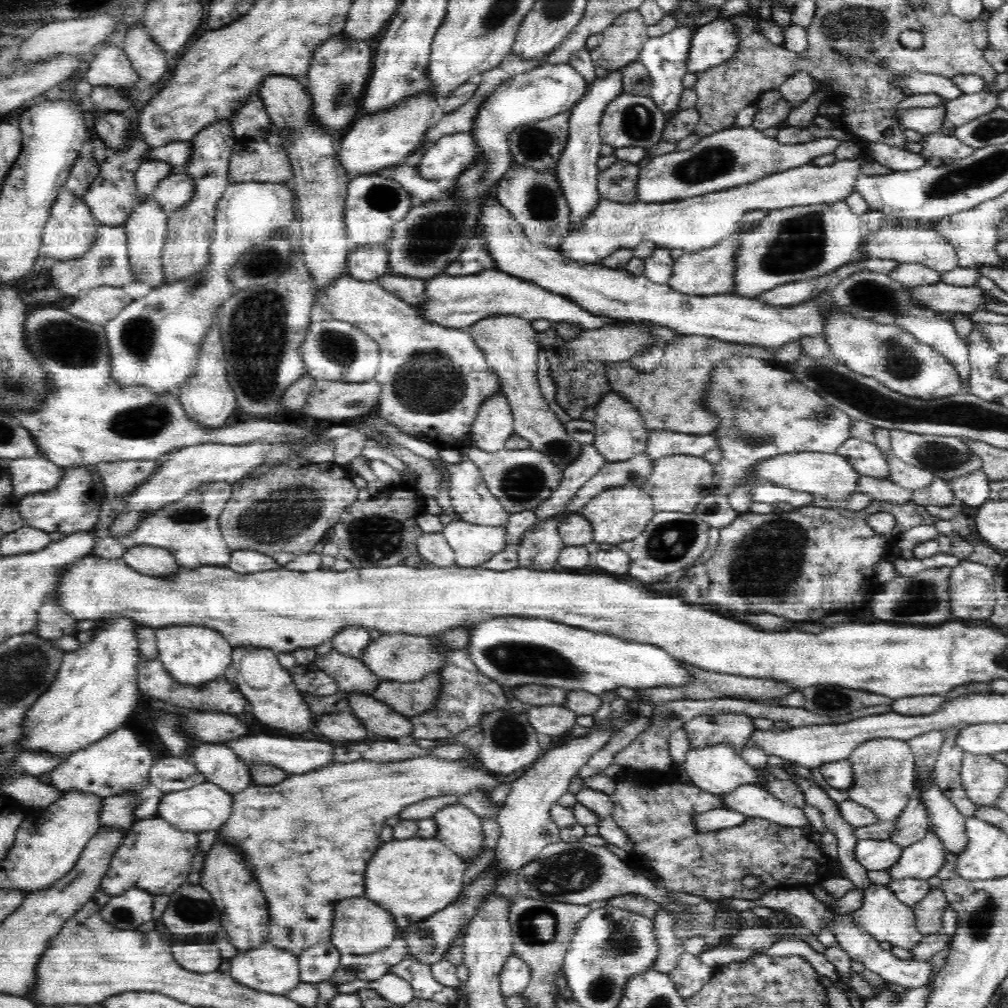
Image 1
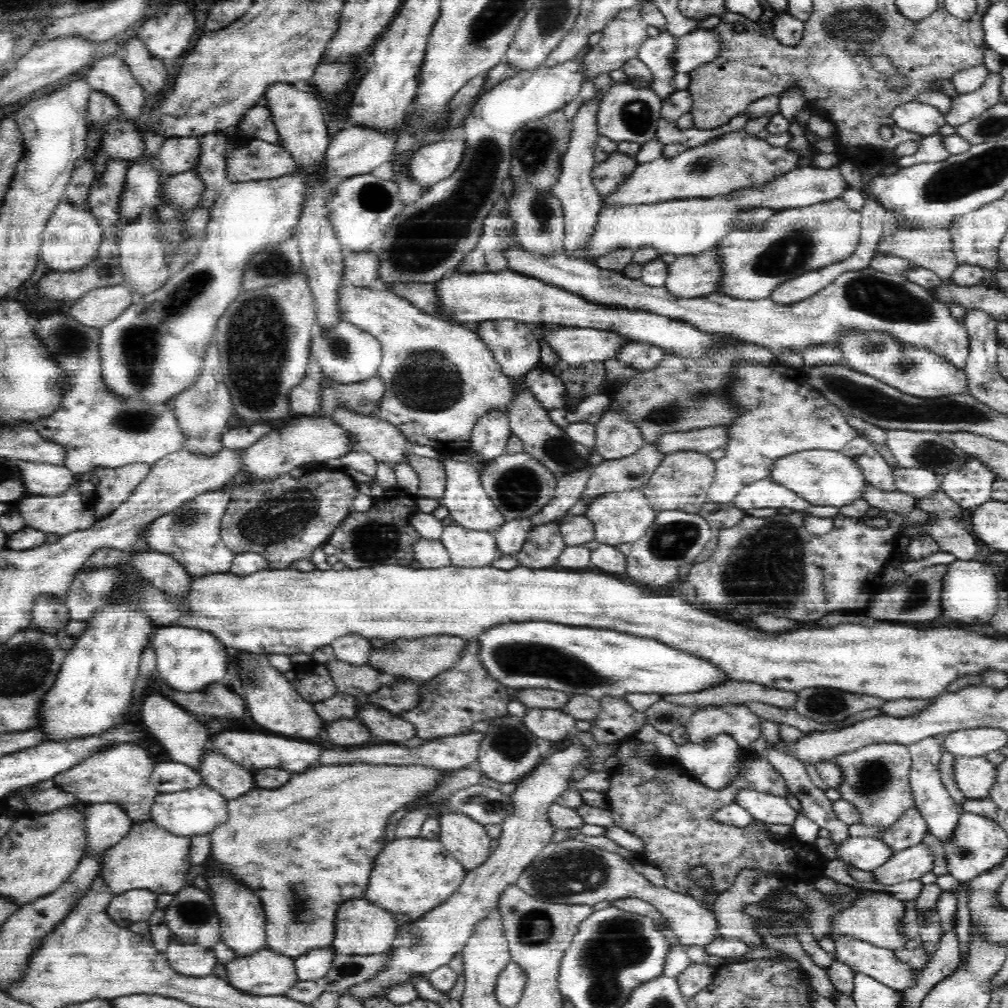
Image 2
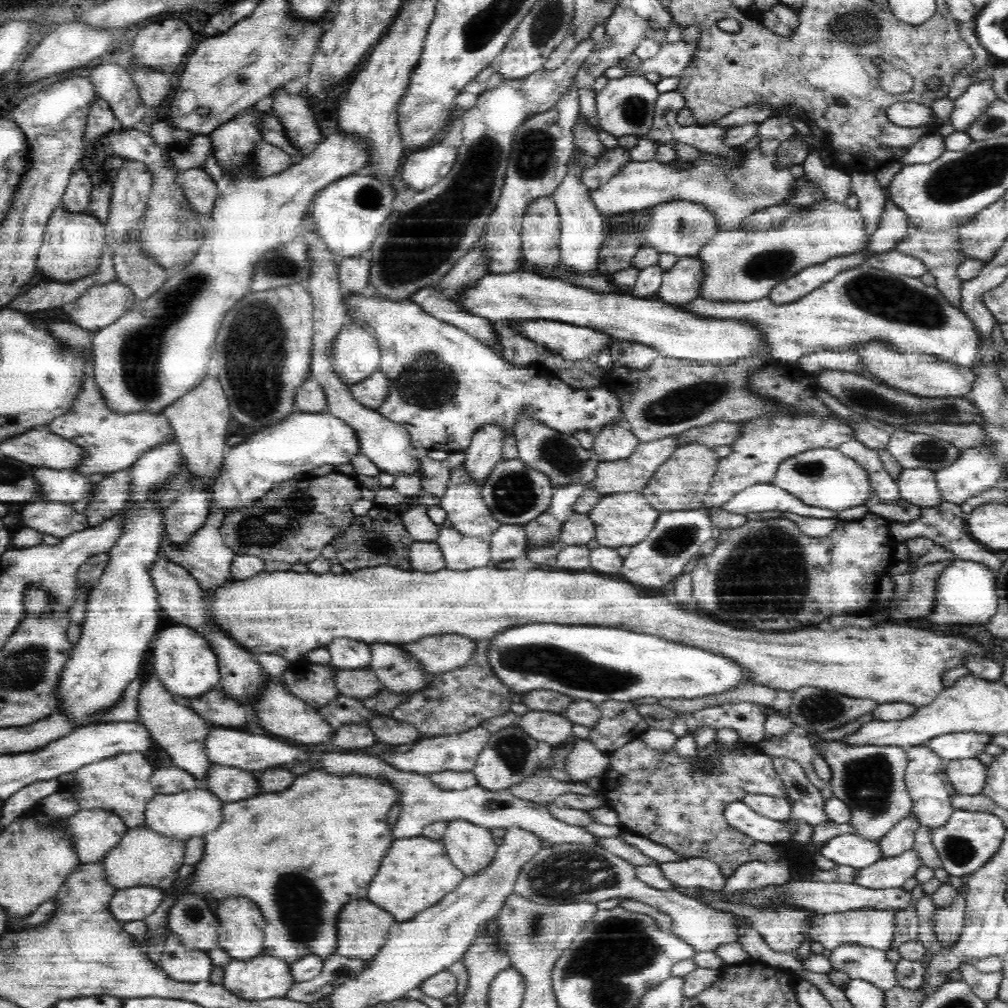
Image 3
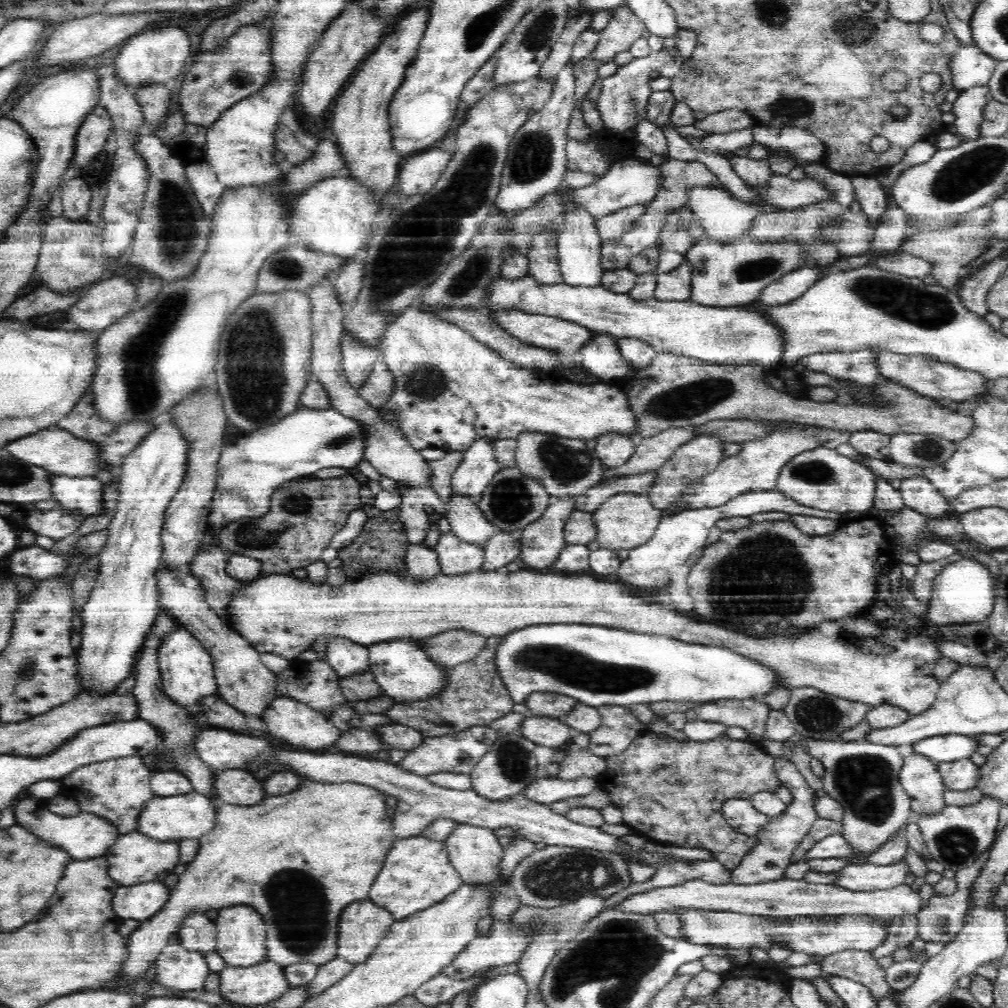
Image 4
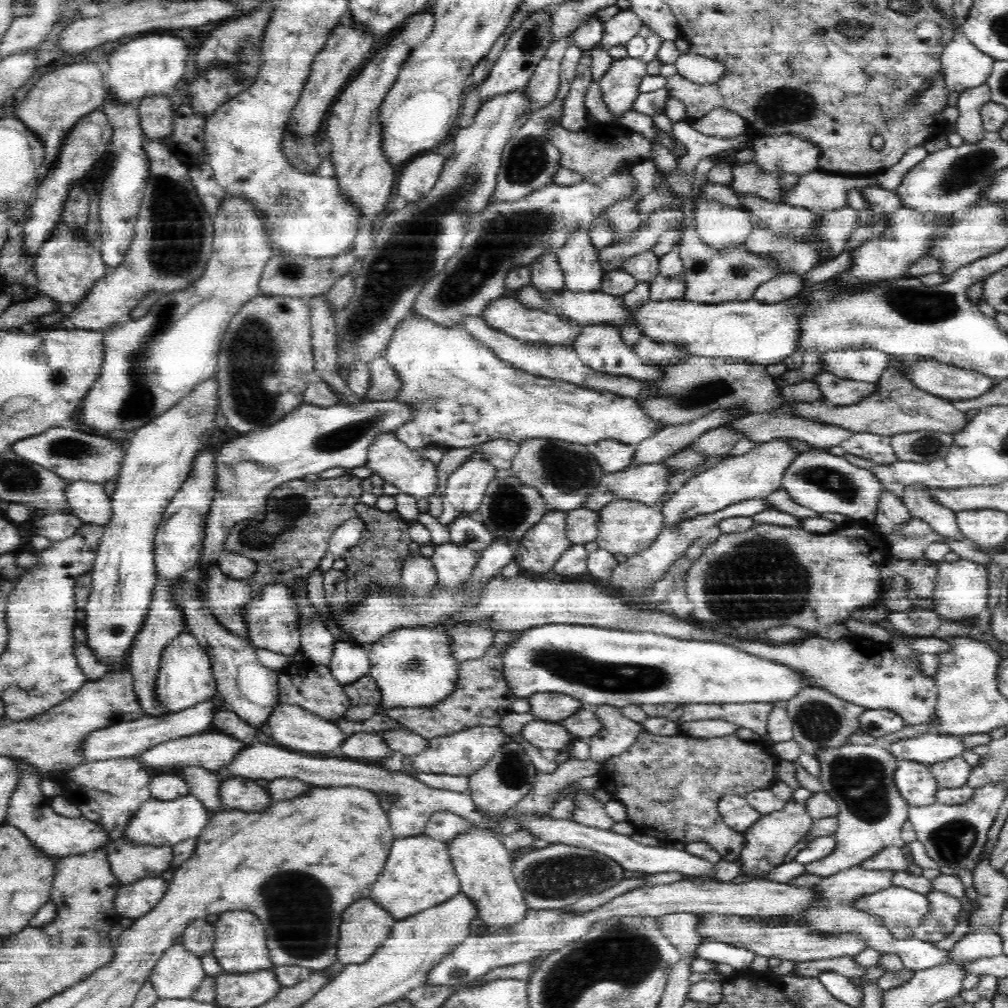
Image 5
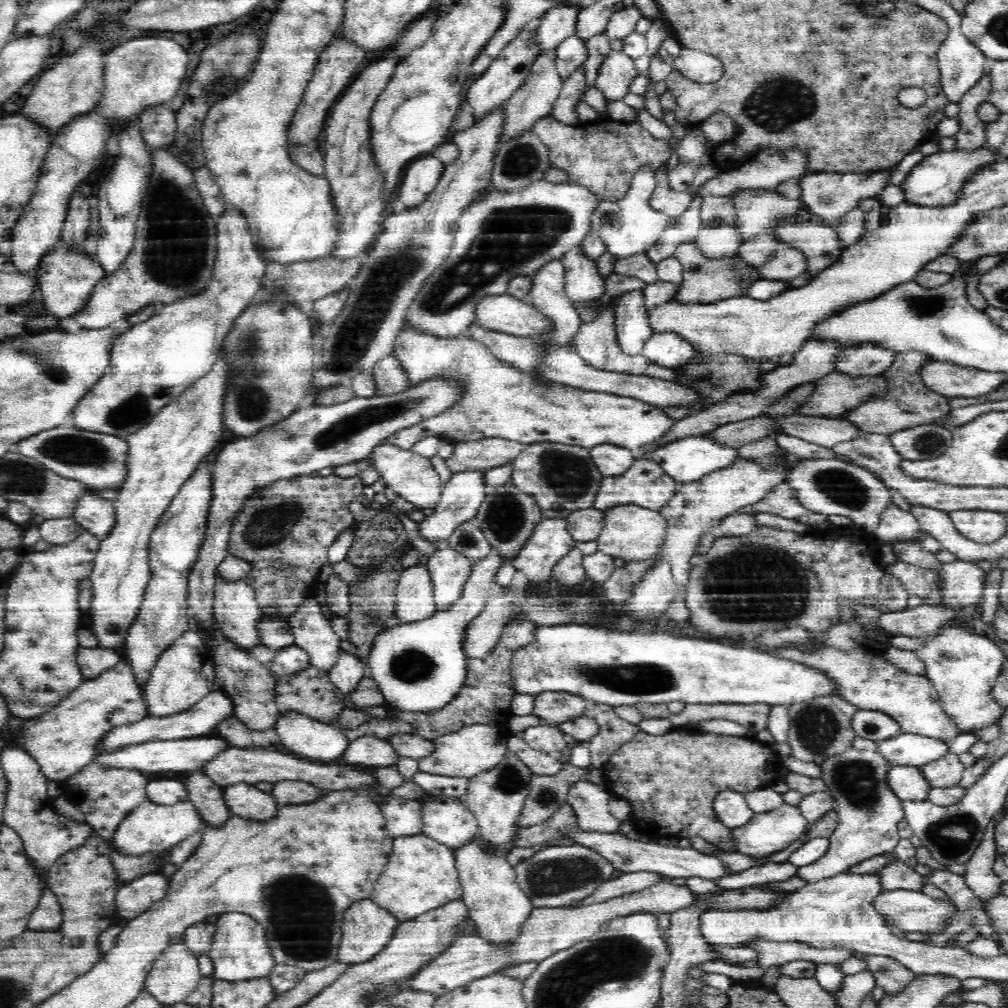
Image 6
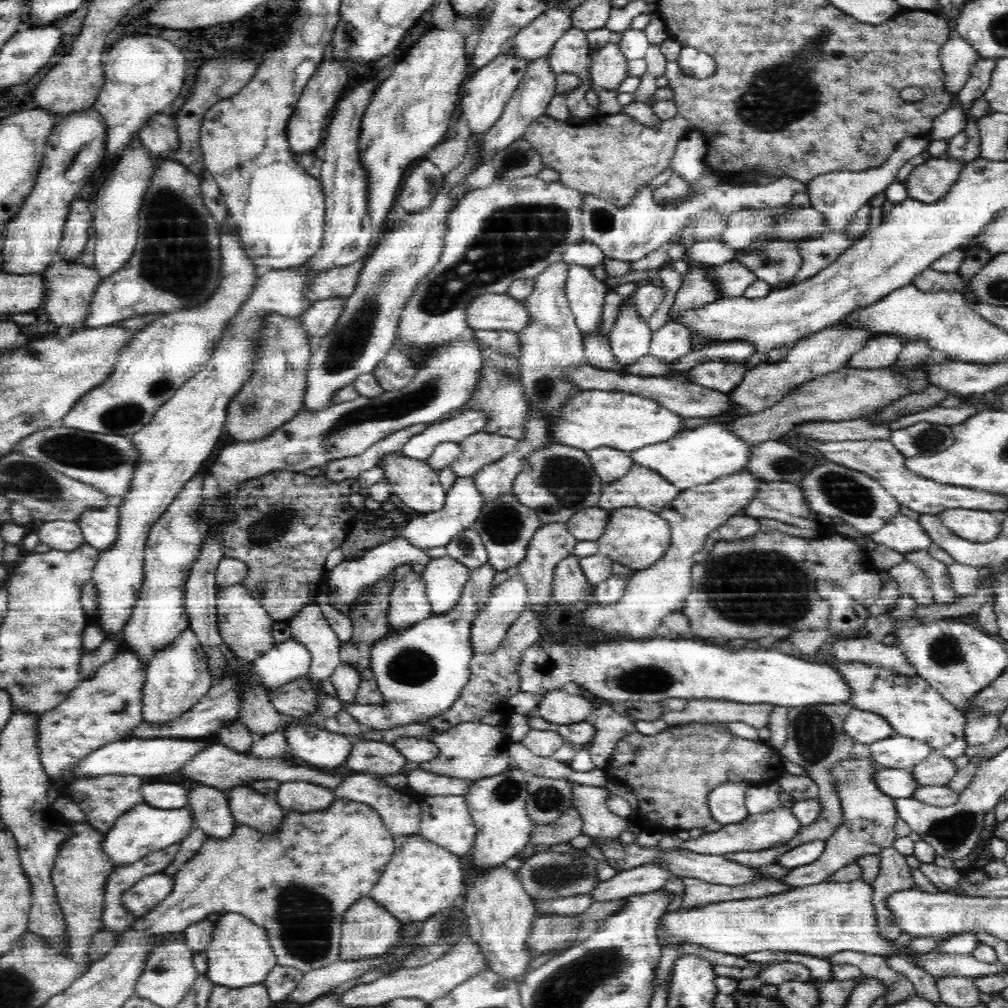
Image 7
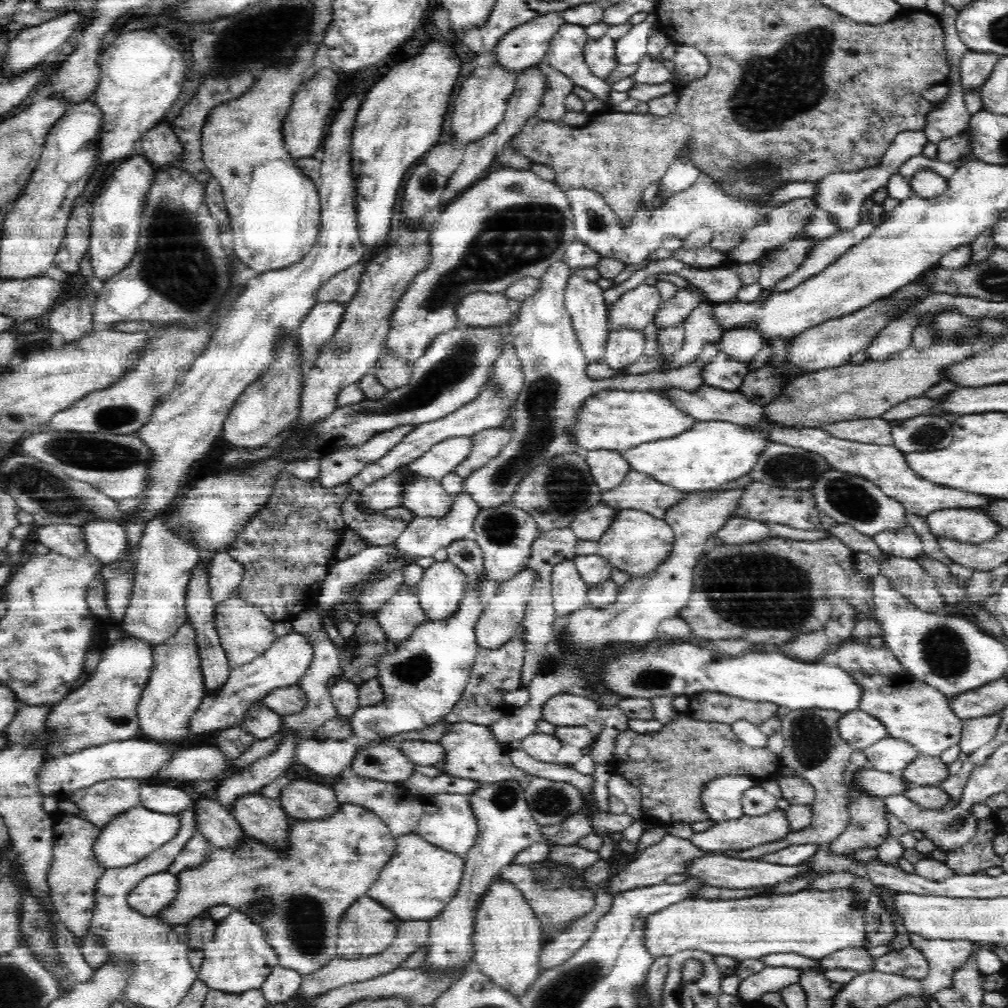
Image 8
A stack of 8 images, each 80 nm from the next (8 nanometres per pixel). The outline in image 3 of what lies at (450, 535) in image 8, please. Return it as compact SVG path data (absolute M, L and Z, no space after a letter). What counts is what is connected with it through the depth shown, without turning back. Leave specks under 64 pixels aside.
M482 424L472 436L469 448L464 452L465 472L477 481L484 484L492 470L502 461L502 444L508 435L500 424Z

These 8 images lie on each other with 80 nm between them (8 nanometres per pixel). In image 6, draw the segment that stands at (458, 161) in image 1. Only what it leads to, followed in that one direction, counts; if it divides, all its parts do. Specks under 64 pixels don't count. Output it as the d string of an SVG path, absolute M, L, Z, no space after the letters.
M426 154L403 171L399 198L405 208L416 208L436 188L445 166L436 157Z

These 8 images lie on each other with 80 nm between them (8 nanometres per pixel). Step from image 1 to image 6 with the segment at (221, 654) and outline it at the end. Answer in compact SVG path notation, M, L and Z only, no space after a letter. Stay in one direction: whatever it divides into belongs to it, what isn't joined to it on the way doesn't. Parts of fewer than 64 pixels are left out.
M190 630L179 636L162 652L144 690L144 700L149 716L178 714L188 710L193 704L216 690L214 661L212 661L210 652L206 650L206 644L202 644L200 640L201 637Z

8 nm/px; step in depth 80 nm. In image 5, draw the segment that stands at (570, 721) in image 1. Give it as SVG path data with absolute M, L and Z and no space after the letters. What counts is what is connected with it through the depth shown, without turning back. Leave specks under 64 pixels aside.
M534 719L524 728L520 734L529 744L538 748L551 748L552 750L562 751L570 747L568 732L561 723Z

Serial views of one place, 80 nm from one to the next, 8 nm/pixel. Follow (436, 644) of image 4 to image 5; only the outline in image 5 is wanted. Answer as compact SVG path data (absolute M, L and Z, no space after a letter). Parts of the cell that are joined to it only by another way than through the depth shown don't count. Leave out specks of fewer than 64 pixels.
M486 623L459 624L450 628L450 654L460 662L482 658L492 646L495 633Z

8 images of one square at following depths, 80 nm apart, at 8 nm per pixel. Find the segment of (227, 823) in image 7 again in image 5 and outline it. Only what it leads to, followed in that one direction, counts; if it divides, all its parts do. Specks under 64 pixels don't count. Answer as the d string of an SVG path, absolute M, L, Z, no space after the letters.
M188 764L182 766L182 776L189 785L189 794L202 801L211 816L224 808L219 792L221 780L216 772Z

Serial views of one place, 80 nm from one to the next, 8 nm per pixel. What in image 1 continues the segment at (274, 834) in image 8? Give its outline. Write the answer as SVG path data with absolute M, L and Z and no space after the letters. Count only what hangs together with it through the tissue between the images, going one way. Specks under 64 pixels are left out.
M197 742L190 748L189 760L194 762L196 768L206 777L208 782L217 784L218 787L235 795L243 789L252 785L249 765L237 757L237 753L232 748L228 748L225 743Z

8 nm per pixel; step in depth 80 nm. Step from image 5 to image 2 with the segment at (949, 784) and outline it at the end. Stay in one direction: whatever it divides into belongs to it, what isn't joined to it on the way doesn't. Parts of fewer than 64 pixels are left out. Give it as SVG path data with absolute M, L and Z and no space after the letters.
M958 756L953 762L954 778L964 797L972 800L988 800L998 780L1000 765L982 756Z

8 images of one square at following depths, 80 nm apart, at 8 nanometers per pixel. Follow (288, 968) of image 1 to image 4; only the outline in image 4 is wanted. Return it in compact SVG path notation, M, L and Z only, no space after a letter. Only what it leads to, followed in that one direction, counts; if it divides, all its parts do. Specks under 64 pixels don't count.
M264 960L254 965L226 965L219 972L218 991L234 1001L236 1006L262 1006L270 1001L276 1001L280 995L284 995L292 987L286 979L284 966L277 961Z

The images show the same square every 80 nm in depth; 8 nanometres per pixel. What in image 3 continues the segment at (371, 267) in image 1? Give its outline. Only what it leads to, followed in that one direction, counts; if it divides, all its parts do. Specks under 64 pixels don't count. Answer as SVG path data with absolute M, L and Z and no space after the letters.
M367 254L343 258L338 269L341 293L344 297L350 293L366 292L370 272L370 261Z

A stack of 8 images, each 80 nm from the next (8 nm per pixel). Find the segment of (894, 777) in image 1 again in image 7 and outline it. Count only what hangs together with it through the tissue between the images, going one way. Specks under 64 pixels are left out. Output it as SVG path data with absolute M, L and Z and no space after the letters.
M850 756L838 762L830 770L834 775L834 785L841 799L843 820L840 828L826 840L824 853L815 862L792 869L789 874L779 880L782 884L796 889L825 882L830 874L838 872L840 868L848 864L854 864L858 858L868 854L879 855L888 847L894 846L897 840L895 824L899 818L898 811L894 805L894 798L882 793L876 787L873 774L877 770L878 766L873 762L873 758L866 756Z

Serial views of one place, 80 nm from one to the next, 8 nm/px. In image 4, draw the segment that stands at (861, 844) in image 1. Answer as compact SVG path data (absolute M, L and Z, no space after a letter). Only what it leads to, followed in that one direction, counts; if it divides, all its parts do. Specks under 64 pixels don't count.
M842 834L828 836L824 840L816 842L814 847L806 852L806 862L816 858L844 858L849 860L851 864L866 864L866 860L870 858L870 855L860 855L851 846L842 839Z

